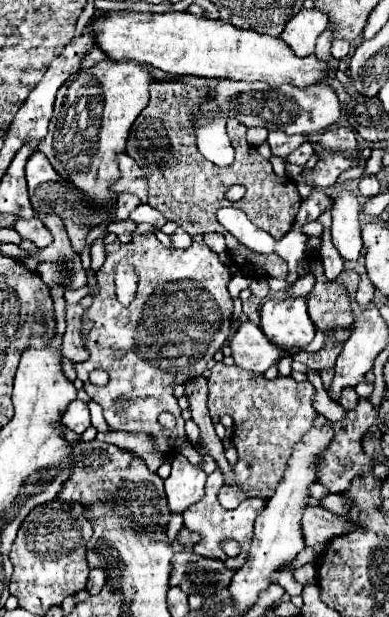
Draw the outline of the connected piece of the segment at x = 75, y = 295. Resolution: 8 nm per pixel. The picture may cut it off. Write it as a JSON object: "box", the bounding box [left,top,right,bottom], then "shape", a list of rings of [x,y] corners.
{"box":[64,285,98,303],"shape":[[[89,285],[83,286],[78,290],[68,290],[66,289],[64,292],[64,298],[67,303],[78,303],[82,298],[87,295],[93,296],[98,292],[98,286],[90,287]]]}

